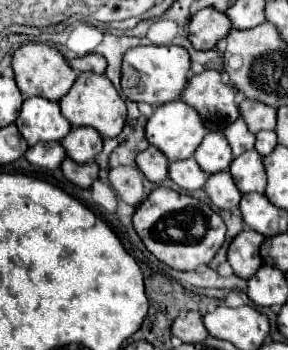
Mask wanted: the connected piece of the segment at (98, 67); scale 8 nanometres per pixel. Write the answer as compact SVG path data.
M92 53L92 55L84 55L84 57L76 57L72 61L68 61L70 67L76 71L76 73L82 73L82 71L92 71L92 73L104 73L106 71L106 59Z

